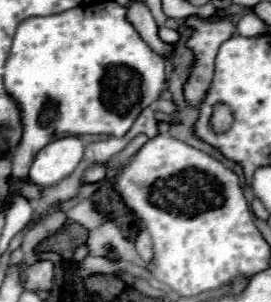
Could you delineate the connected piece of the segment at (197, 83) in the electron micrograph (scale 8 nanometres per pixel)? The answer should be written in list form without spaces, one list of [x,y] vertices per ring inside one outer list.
[[[190,16],[186,18],[186,26],[192,30],[192,36],[186,40],[186,46],[194,54],[194,64],[184,84],[184,100],[188,106],[198,108],[212,82],[216,52],[220,44],[236,32],[236,22],[230,18],[210,20],[200,16]]]

